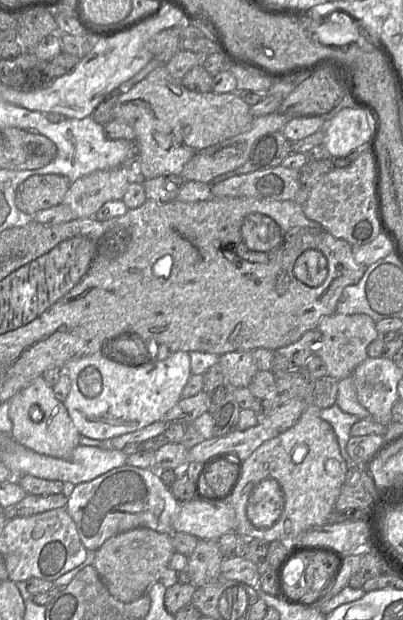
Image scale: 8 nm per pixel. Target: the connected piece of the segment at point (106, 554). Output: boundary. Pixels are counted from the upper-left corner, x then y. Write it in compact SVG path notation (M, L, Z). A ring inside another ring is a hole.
M135 528L107 539L95 551L92 566L96 569L109 593L117 600L129 603L148 593L150 587L160 580L161 573L169 566L174 552L172 533L160 533L150 528Z

